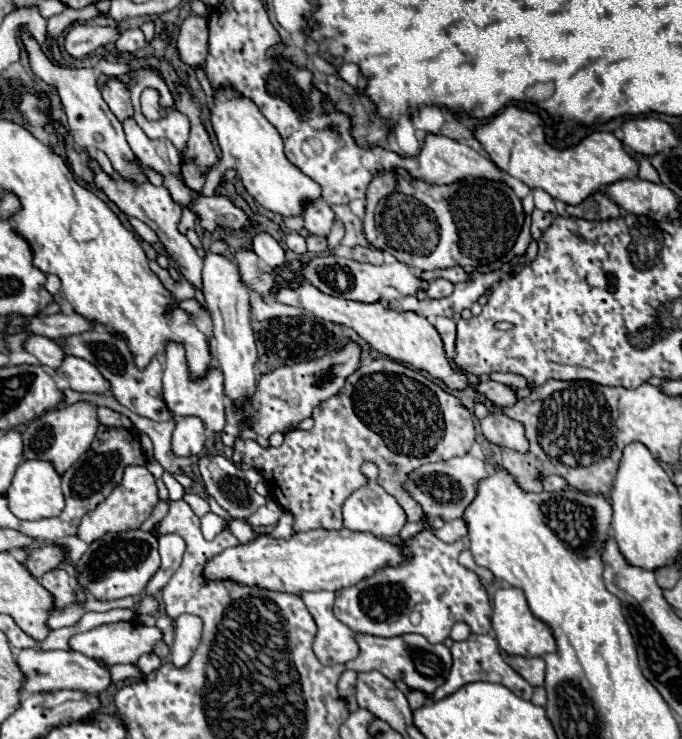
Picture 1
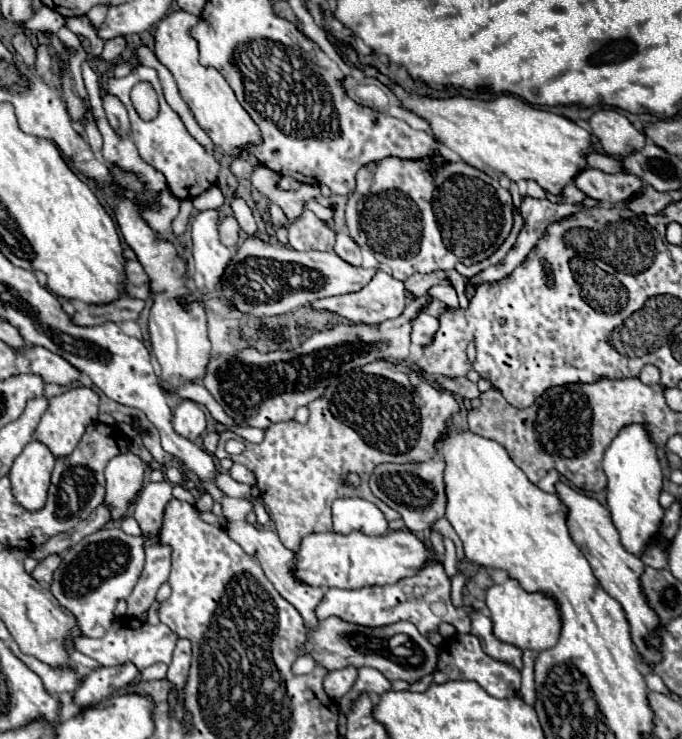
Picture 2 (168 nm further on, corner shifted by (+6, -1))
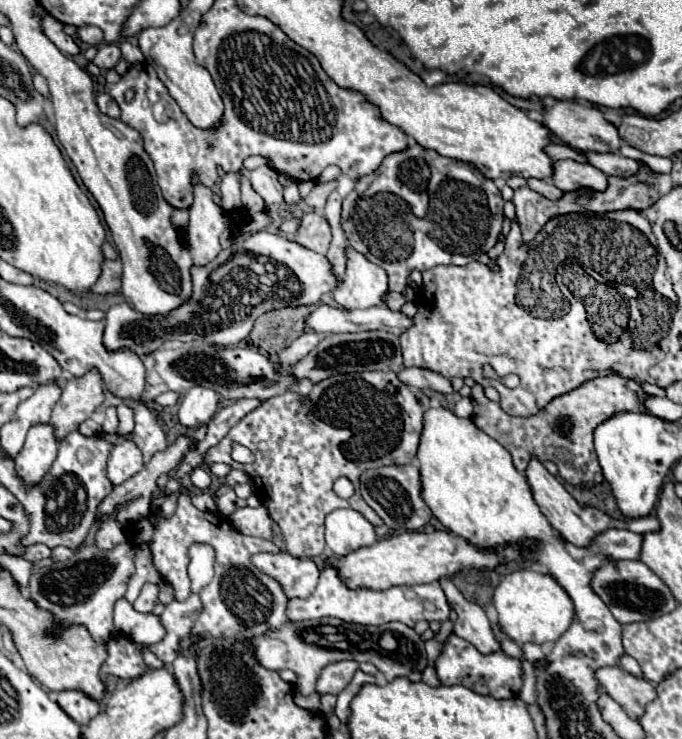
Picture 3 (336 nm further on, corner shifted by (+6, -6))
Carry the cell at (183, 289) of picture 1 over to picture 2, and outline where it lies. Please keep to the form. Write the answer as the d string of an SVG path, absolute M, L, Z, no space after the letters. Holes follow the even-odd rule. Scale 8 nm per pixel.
M135 259L135 261L127 261L125 265L125 273L127 273L127 295L129 297L137 297L137 299L149 299L151 295L151 281L149 275L145 273L143 265Z

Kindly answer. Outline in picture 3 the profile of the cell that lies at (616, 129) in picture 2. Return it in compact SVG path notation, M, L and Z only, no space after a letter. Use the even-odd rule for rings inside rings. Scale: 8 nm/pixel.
M555 100L549 108L543 110L541 122L555 138L563 140L571 148L579 150L597 150L597 152L617 152L621 138L617 128L603 118L603 114L593 106L579 106L573 100Z

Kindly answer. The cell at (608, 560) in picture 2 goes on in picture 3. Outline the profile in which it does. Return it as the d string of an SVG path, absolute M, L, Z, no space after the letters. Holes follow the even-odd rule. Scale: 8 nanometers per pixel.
M533 456L527 464L527 470L525 470L525 476L527 476L527 482L529 482L529 488L533 492L533 500L535 504L539 506L539 510L545 514L545 518L549 520L549 524L571 544L575 546L589 546L589 542L601 534L603 530L607 528L621 528L623 526L623 520L613 520L609 518L607 514L603 514L601 510L597 508L581 508L575 498L559 484L559 480L555 476L551 476L547 472L547 468Z

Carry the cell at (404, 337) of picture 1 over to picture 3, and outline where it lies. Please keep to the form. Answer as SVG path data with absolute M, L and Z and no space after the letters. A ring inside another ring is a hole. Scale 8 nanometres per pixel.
M347 246L347 270L335 290L335 300L345 310L381 306L387 294L387 278L381 266L369 262L361 252Z

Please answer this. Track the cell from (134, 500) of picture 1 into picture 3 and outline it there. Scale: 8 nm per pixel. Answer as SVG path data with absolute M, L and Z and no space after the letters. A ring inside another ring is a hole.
M127 438L113 446L113 450L109 454L107 478L117 486L117 484L129 480L133 474L137 474L137 470L141 470L141 466L143 466L141 450L137 448L137 444L131 438Z

